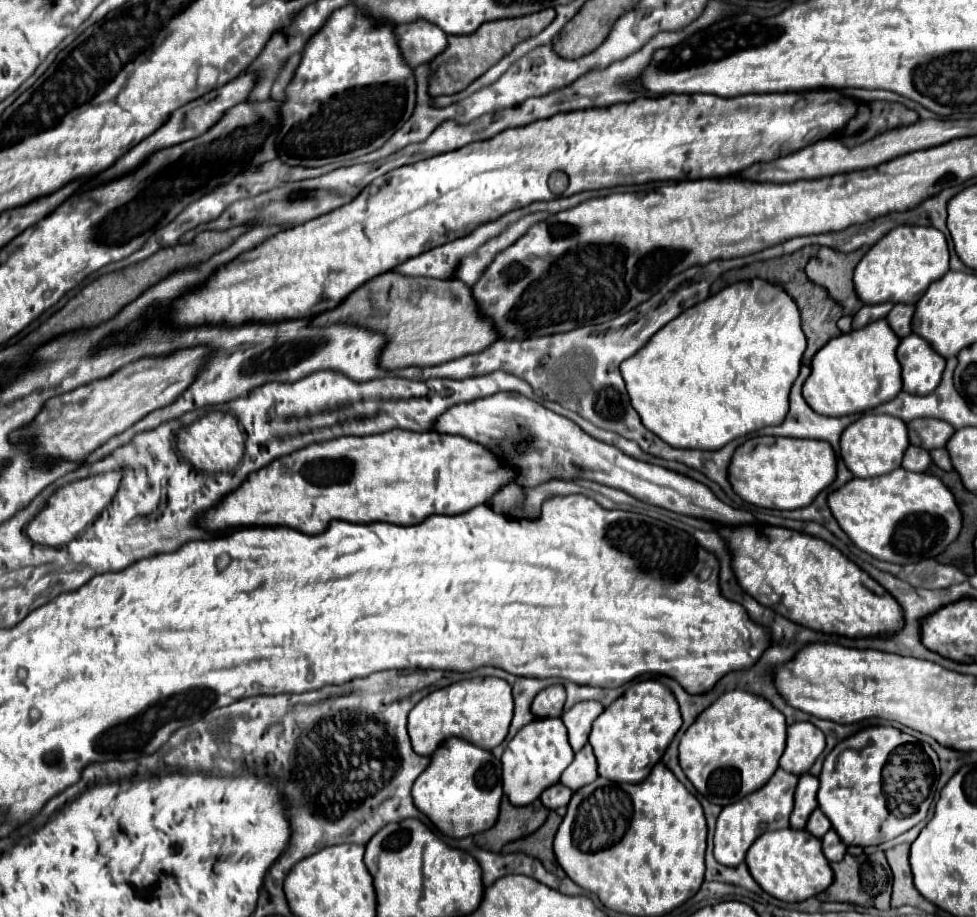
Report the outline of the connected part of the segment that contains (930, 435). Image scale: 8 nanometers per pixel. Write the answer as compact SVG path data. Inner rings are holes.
M913 419L907 423L907 427L909 427L911 445L923 447L927 451L945 447L951 435L955 433L953 425L941 419Z

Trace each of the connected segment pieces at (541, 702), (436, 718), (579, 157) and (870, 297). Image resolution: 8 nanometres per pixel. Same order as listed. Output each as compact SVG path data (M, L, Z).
M551 685L537 693L531 713L535 717L561 717L565 705L565 689L563 685Z
M475 677L451 683L425 695L409 713L409 737L413 751L431 755L439 743L449 737L461 737L481 749L497 747L505 737L513 719L513 697L507 681L499 677Z
M811 91L811 93L765 93L765 95L739 95L731 99L721 99L717 95L661 95L661 97L639 97L637 101L631 101L629 105L609 105L609 109L581 109L573 113L559 113L557 117L549 119L539 119L531 123L529 127L513 127L507 129L487 141L477 141L469 143L453 153L441 153L437 157L431 157L429 161L417 161L417 165L405 165L401 169L393 169L393 173L387 173L385 177L377 177L371 185L367 185L349 205L343 205L341 209L335 209L333 213L327 213L325 217L317 217L305 225L295 225L293 229L281 231L275 237L267 239L265 243L257 245L255 249L239 255L235 261L223 265L217 269L217 273L201 285L201 289L187 293L181 297L171 311L171 321L177 327L193 327L201 323L227 323L227 325L241 325L249 321L283 321L291 317L311 317L313 313L323 313L339 305L353 289L359 285L367 283L369 279L387 273L407 261L409 257L417 257L433 247L445 245L445 241L455 241L457 237L465 237L465 233L471 233L477 225L483 225L485 221L493 221L513 209L531 205L535 201L551 201L553 193L547 187L547 179L553 171L563 171L569 177L569 187L561 197L569 197L581 191L593 191L593 189L607 189L607 187L617 187L617 185L637 185L637 183L649 183L649 181L661 181L661 179L671 179L671 181L685 181L685 179L703 179L703 177L727 177L727 175L737 175L743 169L751 167L753 163L759 161L773 161L781 155L787 155L789 151L797 151L803 145L811 145L819 139L829 139L835 131L843 129L843 125L853 117L857 111L855 101L849 97L843 97L835 91Z
M901 225L893 231L889 231L881 241L877 241L867 253L865 257L859 261L859 265L855 267L855 291L859 295L859 299L867 305L877 305L877 303L915 303L925 289L941 279L945 273L949 271L949 249L947 249L947 239L945 235L935 229L935 227L909 227L909 225Z

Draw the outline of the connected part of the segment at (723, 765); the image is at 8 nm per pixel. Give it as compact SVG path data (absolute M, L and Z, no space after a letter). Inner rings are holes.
M729 691L721 695L711 707L707 707L695 723L685 731L681 743L679 743L679 765L687 779L693 783L693 787L711 803L717 805L729 805L731 801L737 801L753 791L757 791L779 767L779 757L785 749L785 717L773 709L773 705L761 697L747 691Z

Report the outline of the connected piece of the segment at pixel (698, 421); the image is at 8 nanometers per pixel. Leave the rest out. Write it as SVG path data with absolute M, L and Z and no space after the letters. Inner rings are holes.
M749 279L749 281L739 281L739 283L733 283L725 289L721 289L717 295L697 303L693 309L687 309L681 317L675 317L669 325L665 325L661 331L657 331L643 349L639 349L633 357L629 357L621 363L621 375L627 383L627 391L629 391L633 409L641 415L643 425L651 433L661 437L665 443L669 443L673 447L683 447L683 449L715 451L715 449L725 447L729 441L743 437L745 433L757 431L757 429L767 427L767 425L779 425L785 419L785 413L789 411L789 389L799 375L801 357L805 353L805 335L803 335L801 325L799 325L799 309L795 305L795 301L785 291L781 291L771 303L759 303L757 291L761 289L761 285L763 285L763 279Z

